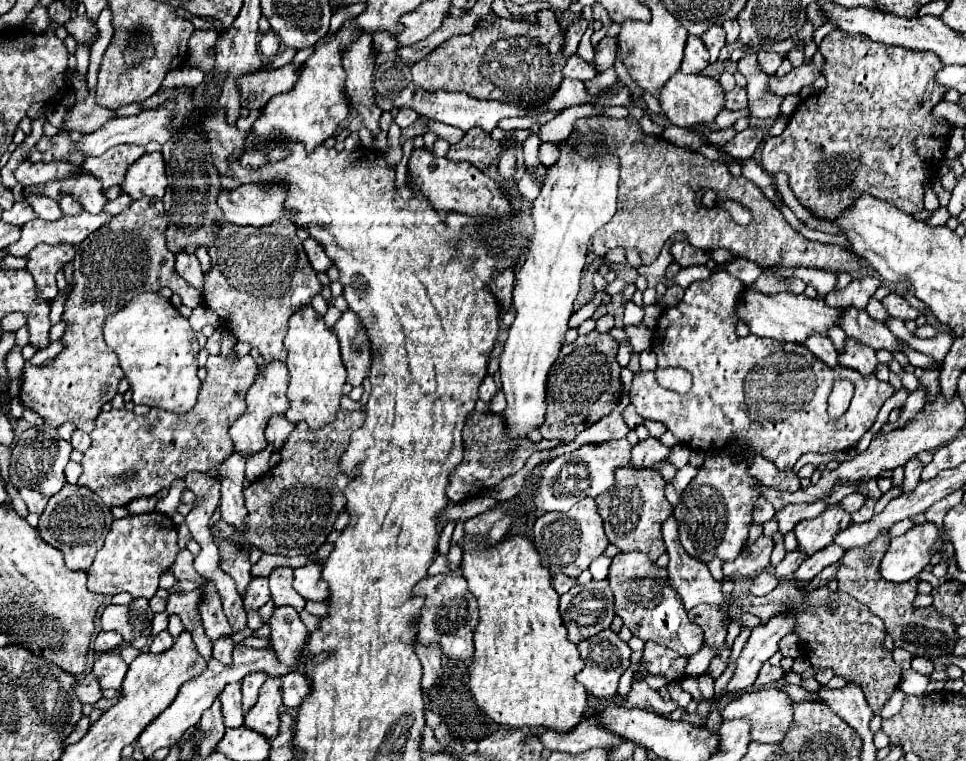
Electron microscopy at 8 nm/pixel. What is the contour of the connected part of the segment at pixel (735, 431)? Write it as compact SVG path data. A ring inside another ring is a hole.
M716 271L706 281L692 283L678 305L662 311L652 341L658 367L682 367L692 373L694 385L688 393L680 395L658 385L654 371L634 375L628 395L638 415L644 419L662 421L668 431L680 439L680 443L694 451L720 451L726 447L726 443L734 441L740 447L750 447L756 455L766 457L780 471L792 471L794 463L804 453L834 453L856 447L862 435L874 425L882 403L896 393L894 385L890 381L880 381L876 375L862 377L852 369L830 369L814 355L812 361L808 361L808 365L812 365L812 377L816 377L816 393L812 393L812 401L808 401L804 409L788 413L784 421L764 421L764 417L752 417L748 397L744 397L744 377L748 377L748 373L740 369L740 365L744 365L744 349L748 349L748 353L752 353L752 349L756 349L756 353L764 353L764 357L756 357L756 361L752 361L752 369L756 369L760 361L776 361L776 357L800 357L800 361L804 361L804 345L788 345L786 341L772 339L756 341L756 335L738 337L738 321L732 309L736 309L736 297L740 293L740 279L728 275L726 271ZM836 379L852 381L854 397L848 411L840 419L830 419L826 401Z

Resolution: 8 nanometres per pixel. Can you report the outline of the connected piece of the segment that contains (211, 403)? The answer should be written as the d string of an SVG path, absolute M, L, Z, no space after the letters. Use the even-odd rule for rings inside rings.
M210 355L206 369L208 377L202 383L198 403L188 413L176 415L164 409L150 409L146 415L136 415L128 409L100 413L96 427L90 433L92 447L82 459L84 471L78 485L90 487L108 507L116 507L126 505L136 497L152 497L160 489L170 487L172 481L184 479L190 471L210 473L212 469L218 469L234 451L228 429L244 415L246 391L256 377L258 365L250 355L236 361L224 361L220 355Z

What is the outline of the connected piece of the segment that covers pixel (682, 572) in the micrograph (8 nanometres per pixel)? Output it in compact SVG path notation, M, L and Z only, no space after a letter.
M674 517L664 521L662 535L666 543L666 553L670 557L670 563L666 567L670 575L670 585L680 595L684 607L692 609L700 603L720 605L724 601L720 583L712 579L708 567L702 561L688 557L688 553L682 549L682 545L678 543L678 523Z

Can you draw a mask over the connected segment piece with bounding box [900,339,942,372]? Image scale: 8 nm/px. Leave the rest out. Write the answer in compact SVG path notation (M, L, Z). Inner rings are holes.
M900 339L901 348L900 350L906 354L908 357L909 363L914 367L923 367L924 365L933 366L939 372L942 369L942 365L935 361L930 356L927 356L923 353L920 353L912 348L910 348L904 341Z

